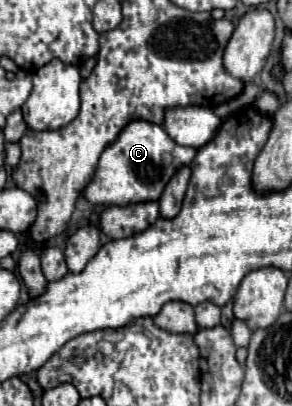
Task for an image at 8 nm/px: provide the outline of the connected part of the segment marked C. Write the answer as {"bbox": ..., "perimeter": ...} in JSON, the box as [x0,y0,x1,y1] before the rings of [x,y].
{"bbox":[81,118,195,204],"perimeter":[[[141,118],[129,122],[125,130],[117,136],[117,142],[109,144],[99,158],[97,170],[81,192],[81,196],[91,204],[135,204],[135,202],[149,202],[159,200],[165,184],[169,178],[179,170],[179,166],[191,164],[195,158],[195,148],[179,146],[169,134],[163,130],[163,126],[157,126],[153,122],[145,122]]]}

